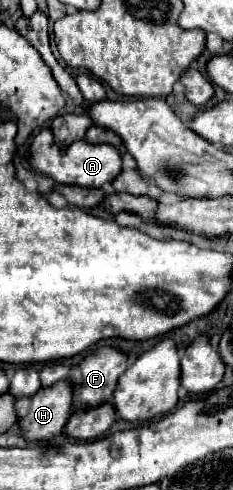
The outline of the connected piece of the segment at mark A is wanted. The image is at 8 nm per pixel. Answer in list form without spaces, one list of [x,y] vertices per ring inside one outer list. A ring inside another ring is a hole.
[[[42,129],[32,143],[28,145],[26,157],[30,161],[30,167],[34,171],[40,171],[42,175],[52,177],[56,183],[64,183],[64,185],[80,185],[80,187],[104,187],[108,183],[112,183],[112,179],[122,171],[122,161],[120,161],[120,153],[116,147],[112,145],[92,145],[82,141],[76,141],[72,145],[68,145],[64,151],[60,151],[60,147],[56,147],[52,131],[50,129]]]

